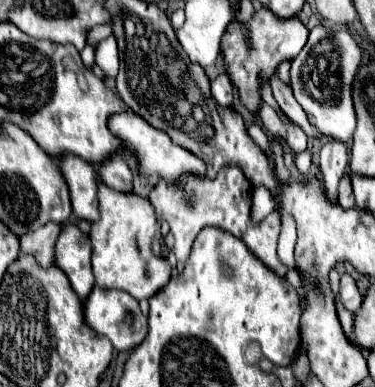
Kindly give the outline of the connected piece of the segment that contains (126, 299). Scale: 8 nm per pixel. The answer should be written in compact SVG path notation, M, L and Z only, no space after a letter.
M94 287L92 293L88 295L84 303L84 321L88 323L88 327L92 327L92 331L108 337L116 351L132 351L140 341L144 341L148 329L146 317L142 315L138 301L132 299L132 295L102 287Z

